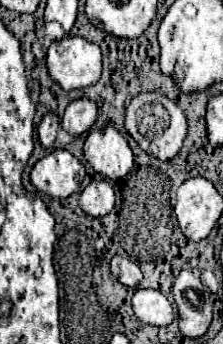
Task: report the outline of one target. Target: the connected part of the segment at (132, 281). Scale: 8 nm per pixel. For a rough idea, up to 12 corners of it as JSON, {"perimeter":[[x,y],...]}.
{"perimeter":[[114,255],[112,275],[126,287],[138,287],[140,267],[128,257]]}

